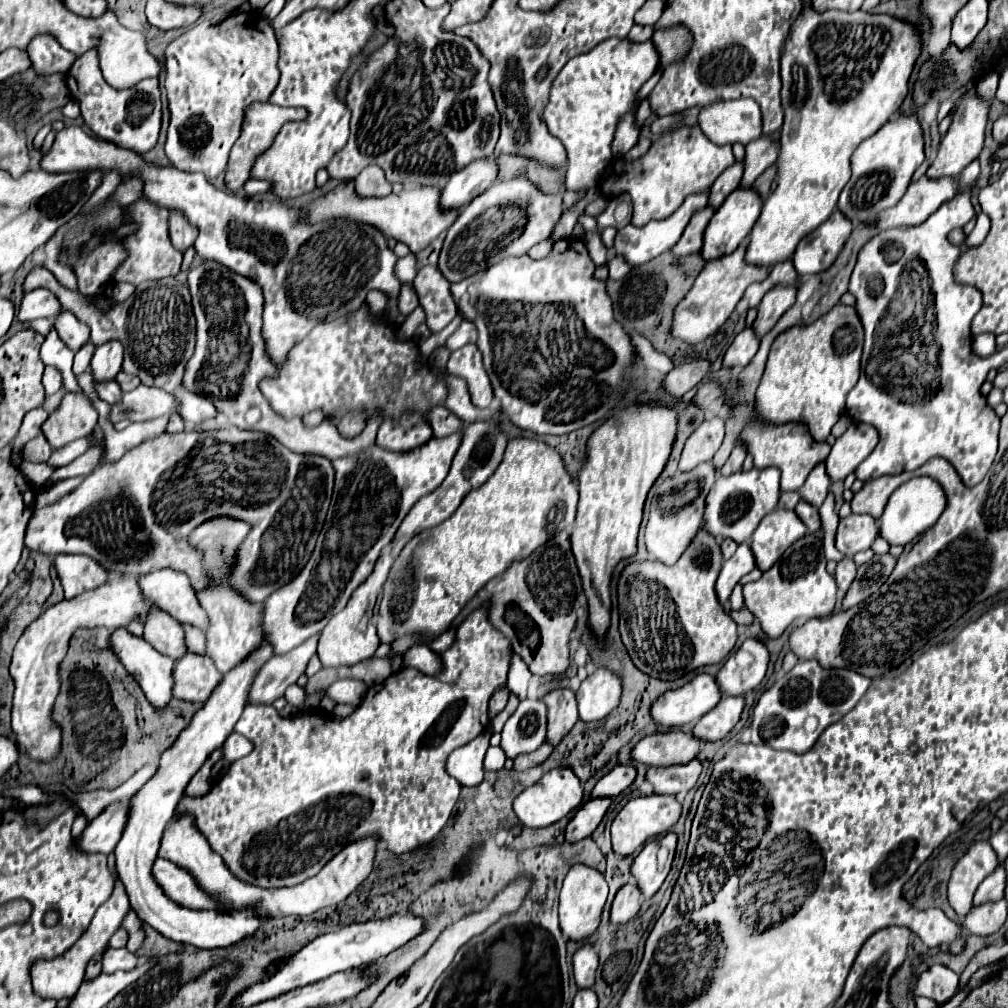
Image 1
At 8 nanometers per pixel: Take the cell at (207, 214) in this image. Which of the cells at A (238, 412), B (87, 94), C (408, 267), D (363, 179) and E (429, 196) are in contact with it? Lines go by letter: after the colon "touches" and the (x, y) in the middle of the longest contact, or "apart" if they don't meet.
A: touches (263, 302)
B: touches (117, 145)
C: touches (395, 272)
D: apart
E: touches (345, 218)

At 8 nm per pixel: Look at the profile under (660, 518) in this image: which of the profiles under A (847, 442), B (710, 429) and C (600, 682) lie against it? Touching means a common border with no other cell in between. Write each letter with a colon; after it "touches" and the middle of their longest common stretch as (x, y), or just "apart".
A: apart
B: touches (695, 467)
C: apart

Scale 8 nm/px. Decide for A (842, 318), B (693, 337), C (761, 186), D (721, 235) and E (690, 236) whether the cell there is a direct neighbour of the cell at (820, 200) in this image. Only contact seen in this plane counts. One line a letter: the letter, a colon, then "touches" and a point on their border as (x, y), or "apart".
A: apart
B: touches (753, 263)
C: touches (776, 172)
D: touches (755, 221)
E: apart

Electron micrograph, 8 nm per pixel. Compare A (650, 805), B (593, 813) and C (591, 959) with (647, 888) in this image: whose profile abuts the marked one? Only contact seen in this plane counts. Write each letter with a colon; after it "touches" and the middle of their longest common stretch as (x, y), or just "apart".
A: touches (655, 838)
B: apart
C: apart

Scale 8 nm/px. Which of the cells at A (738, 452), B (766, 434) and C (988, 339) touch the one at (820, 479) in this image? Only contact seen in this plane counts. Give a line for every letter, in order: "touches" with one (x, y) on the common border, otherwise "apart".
A: apart
B: touches (809, 473)
C: apart

